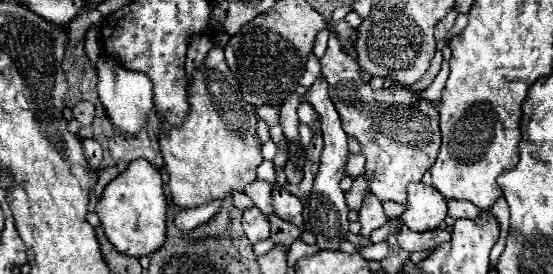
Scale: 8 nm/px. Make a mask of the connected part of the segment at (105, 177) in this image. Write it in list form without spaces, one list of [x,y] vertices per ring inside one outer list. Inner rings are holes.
[[[106,167],[106,169],[100,169],[98,171],[98,183],[94,185],[92,193],[90,193],[90,203],[88,203],[88,211],[94,211],[94,207],[98,205],[100,197],[102,197],[102,191],[106,189],[106,185],[118,175],[118,169],[116,167]]]

